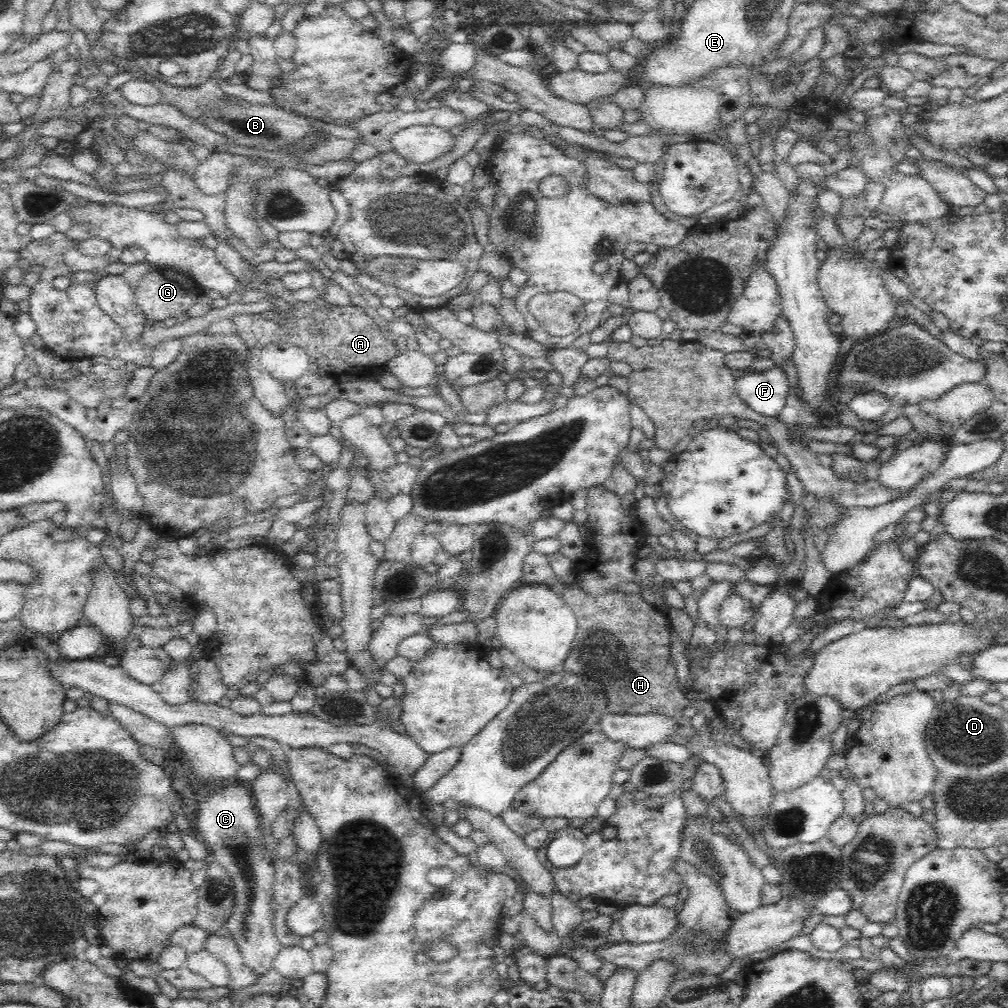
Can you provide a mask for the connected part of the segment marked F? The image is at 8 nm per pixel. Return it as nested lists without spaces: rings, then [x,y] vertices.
[[[780,368],[754,371],[739,377],[735,382],[735,393],[754,412],[763,417],[776,417],[784,408],[789,382]]]

